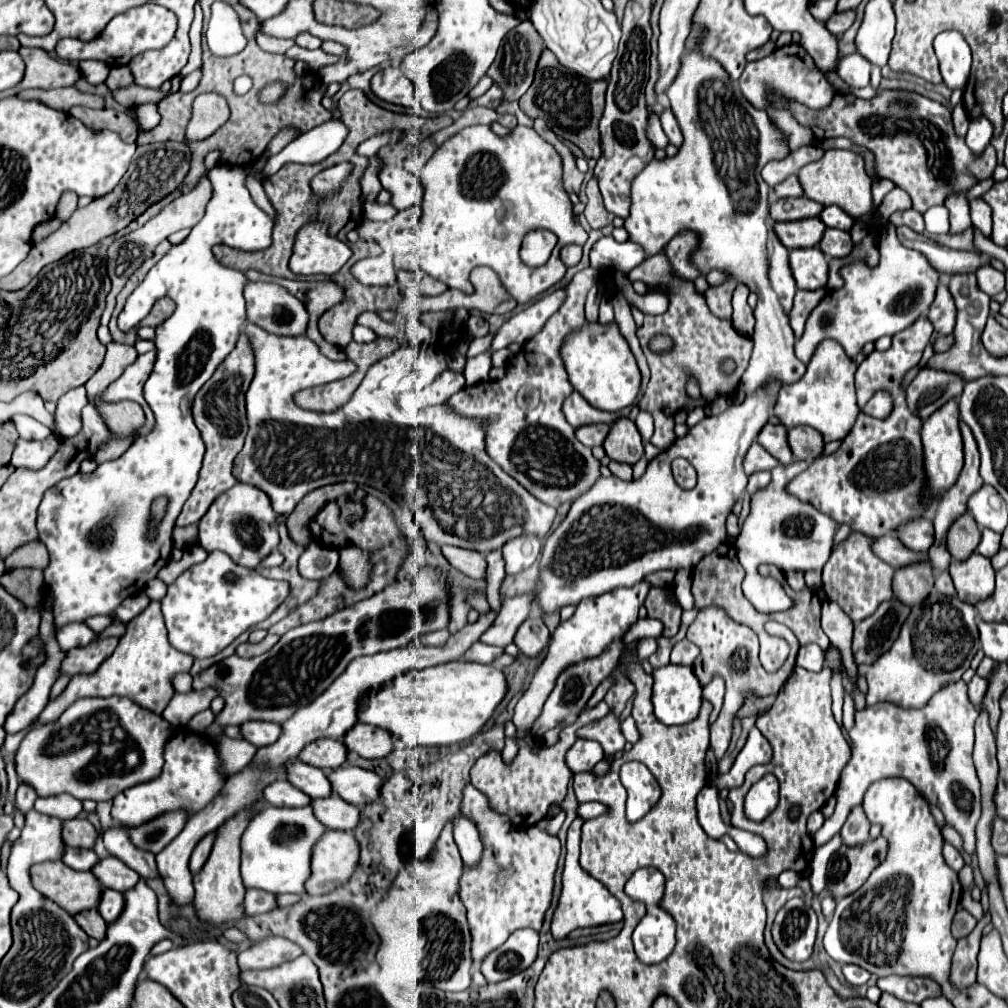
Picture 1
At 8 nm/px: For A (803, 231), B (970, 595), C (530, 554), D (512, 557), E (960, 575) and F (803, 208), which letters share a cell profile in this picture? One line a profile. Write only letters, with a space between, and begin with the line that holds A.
A
B E
C D
F

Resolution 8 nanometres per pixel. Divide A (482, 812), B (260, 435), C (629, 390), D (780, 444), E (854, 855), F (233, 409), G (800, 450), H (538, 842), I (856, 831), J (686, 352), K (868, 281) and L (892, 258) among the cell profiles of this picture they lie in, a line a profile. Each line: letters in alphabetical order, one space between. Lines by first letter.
A H
B
C
D
E
F
G
I
J
K L

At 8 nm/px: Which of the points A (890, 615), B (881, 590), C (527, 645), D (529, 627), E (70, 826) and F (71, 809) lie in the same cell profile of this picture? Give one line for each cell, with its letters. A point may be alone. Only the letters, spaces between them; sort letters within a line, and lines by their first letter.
A
B
C D
E
F

